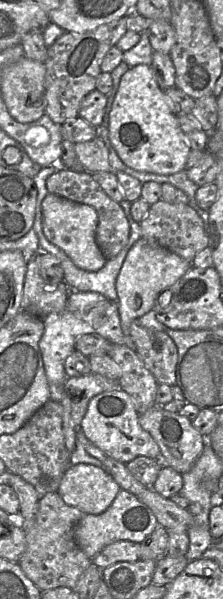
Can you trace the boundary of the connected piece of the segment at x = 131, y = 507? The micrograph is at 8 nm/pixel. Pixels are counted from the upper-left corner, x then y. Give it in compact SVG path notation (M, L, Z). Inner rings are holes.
M120 489L110 506L100 514L84 514L74 529L74 538L79 548L92 559L106 545L115 541L141 543L158 525L158 521L147 505L137 496Z

